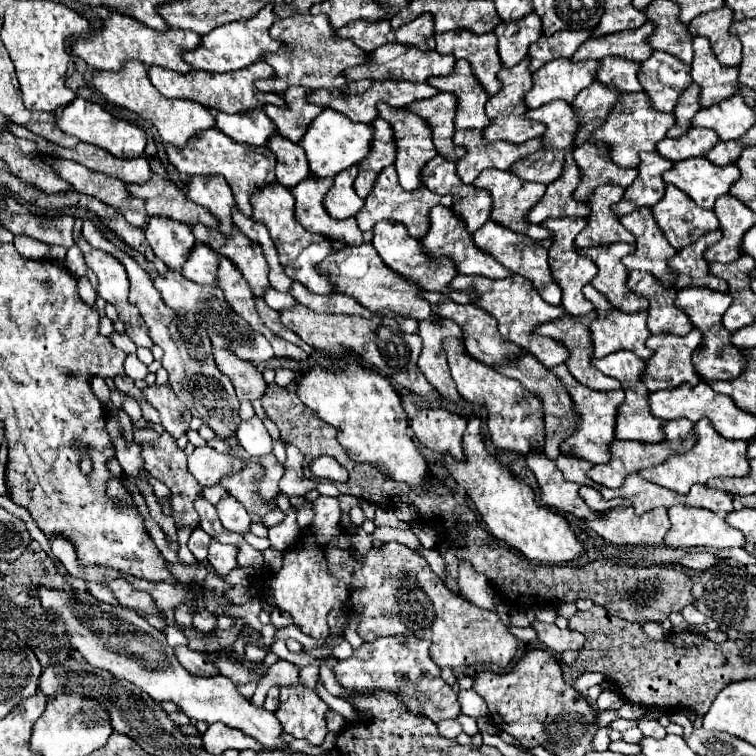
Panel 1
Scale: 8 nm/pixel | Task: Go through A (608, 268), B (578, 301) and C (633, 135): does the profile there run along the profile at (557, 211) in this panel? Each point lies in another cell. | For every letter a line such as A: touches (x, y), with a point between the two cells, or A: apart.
A: apart
B: touches (562, 217)
C: apart

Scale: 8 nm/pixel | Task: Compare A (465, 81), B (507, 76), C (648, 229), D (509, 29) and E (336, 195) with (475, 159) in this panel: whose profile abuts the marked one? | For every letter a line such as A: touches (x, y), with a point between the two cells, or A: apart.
A: touches (468, 129)
B: touches (506, 141)
C: apart
D: apart
E: apart

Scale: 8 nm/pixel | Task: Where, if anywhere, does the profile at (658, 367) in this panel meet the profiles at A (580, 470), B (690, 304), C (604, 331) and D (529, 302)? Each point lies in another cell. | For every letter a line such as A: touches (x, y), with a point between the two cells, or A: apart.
A: apart
B: touches (697, 349)
C: touches (648, 348)
D: apart

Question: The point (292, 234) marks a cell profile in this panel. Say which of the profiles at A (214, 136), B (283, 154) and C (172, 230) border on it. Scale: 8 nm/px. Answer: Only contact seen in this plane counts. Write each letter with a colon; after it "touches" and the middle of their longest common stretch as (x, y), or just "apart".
A: touches (256, 191)
B: touches (282, 185)
C: apart

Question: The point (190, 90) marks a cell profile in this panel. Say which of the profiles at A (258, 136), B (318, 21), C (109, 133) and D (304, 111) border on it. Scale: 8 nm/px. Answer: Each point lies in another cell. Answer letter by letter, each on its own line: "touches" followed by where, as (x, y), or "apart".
A: touches (236, 113)
B: touches (266, 78)
C: apart
D: touches (276, 105)

